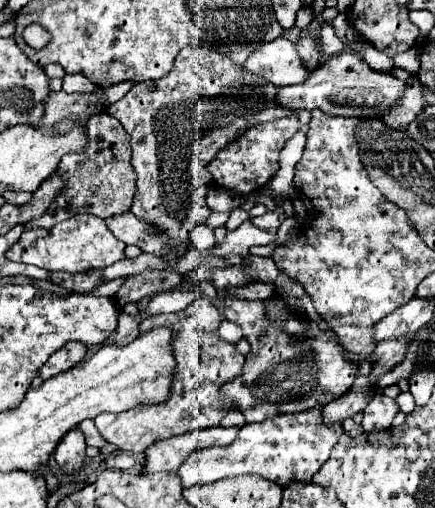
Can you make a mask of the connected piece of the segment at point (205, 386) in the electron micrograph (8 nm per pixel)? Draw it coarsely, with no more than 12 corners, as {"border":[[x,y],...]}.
{"border":[[197,296],[139,332],[173,330],[175,370],[161,404],[95,418],[123,452],[219,426],[221,388],[245,356],[219,338],[219,310]]}

